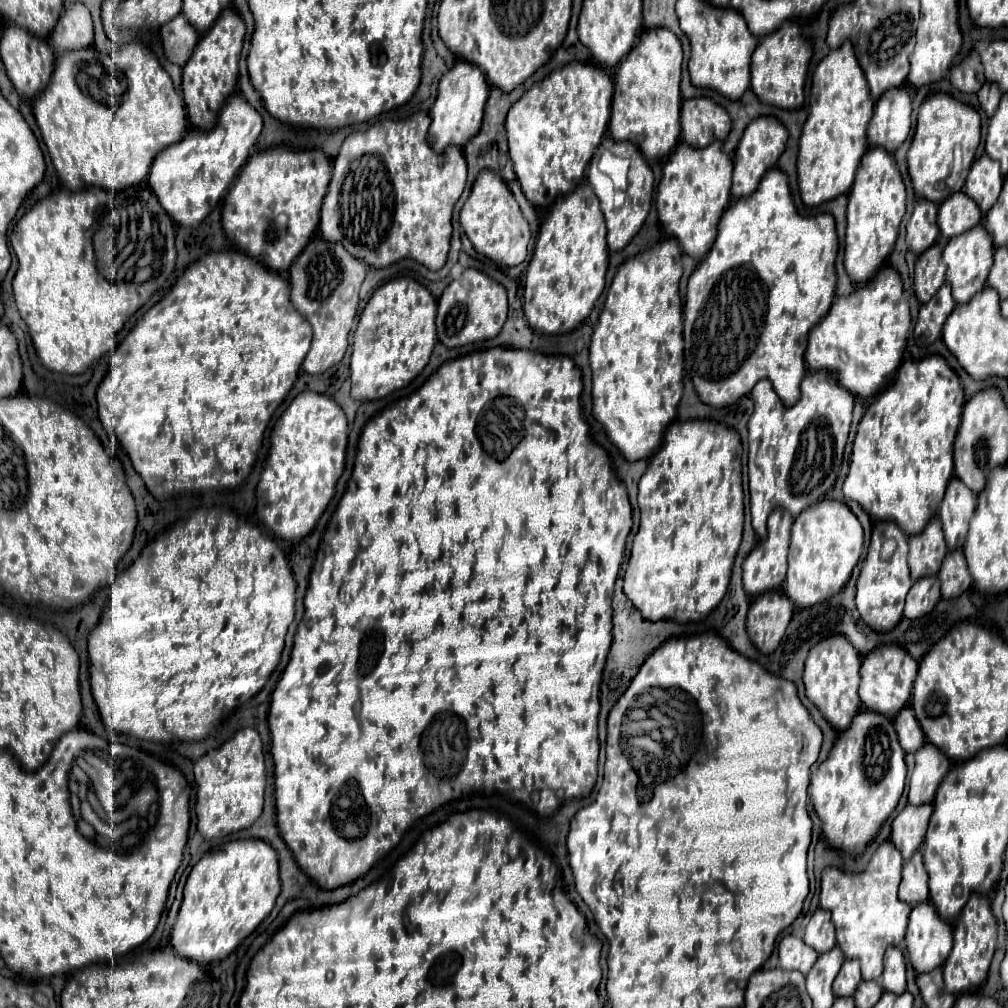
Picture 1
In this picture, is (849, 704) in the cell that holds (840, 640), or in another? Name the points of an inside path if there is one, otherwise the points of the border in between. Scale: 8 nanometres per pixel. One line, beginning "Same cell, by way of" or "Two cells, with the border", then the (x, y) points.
Same cell, by way of (853, 675), (854, 697), (851, 705)

